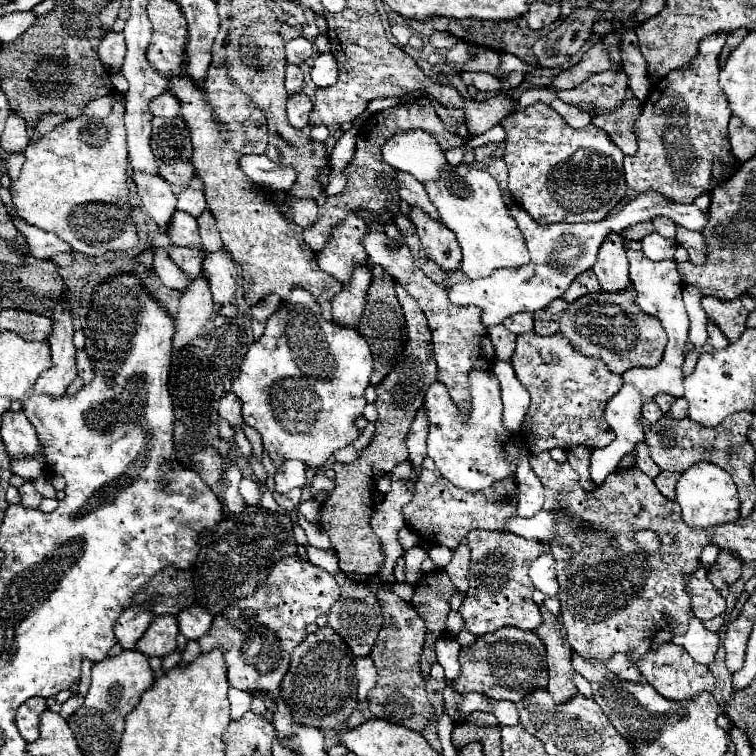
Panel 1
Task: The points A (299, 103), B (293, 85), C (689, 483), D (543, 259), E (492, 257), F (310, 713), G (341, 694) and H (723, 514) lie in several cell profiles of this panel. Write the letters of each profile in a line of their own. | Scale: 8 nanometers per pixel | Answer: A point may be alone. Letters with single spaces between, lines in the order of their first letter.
A
B
C H
D
E
F G

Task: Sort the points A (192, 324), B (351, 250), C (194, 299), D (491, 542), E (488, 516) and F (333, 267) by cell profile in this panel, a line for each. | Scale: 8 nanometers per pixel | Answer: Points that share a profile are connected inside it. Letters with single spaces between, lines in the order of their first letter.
A C
B F
D
E

